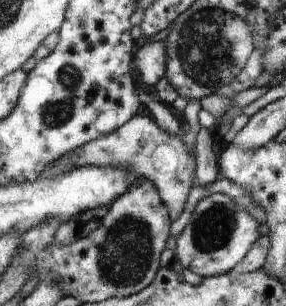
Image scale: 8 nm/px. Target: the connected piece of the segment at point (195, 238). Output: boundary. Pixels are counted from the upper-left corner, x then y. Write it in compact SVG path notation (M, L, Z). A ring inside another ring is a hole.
M216 193L199 200L189 224L176 238L174 258L195 274L207 278L225 274L240 265L257 241L257 222L227 194Z

